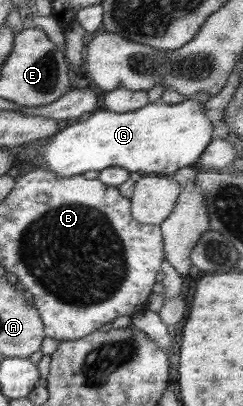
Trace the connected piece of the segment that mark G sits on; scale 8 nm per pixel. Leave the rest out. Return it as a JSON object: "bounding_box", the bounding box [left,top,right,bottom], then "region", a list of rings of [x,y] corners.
{"bounding_box":[42,99,214,178],"region":[[[186,99],[178,104],[160,101],[146,104],[132,112],[114,112],[103,109],[93,111],[84,121],[66,126],[49,137],[44,145],[42,160],[56,177],[69,178],[88,171],[105,168],[125,168],[141,176],[171,176],[179,168],[195,166],[210,139],[214,126],[200,99]]]}

